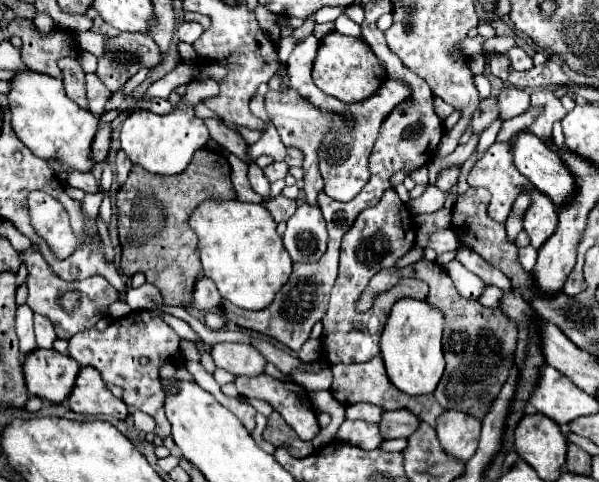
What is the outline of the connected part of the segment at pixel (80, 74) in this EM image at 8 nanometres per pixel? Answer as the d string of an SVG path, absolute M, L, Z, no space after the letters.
M64 57L58 61L58 67L62 69L62 81L64 81L66 95L74 103L88 107L86 105L86 81L84 81L84 71L80 63L74 57Z

